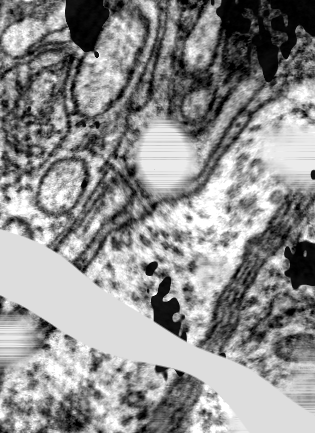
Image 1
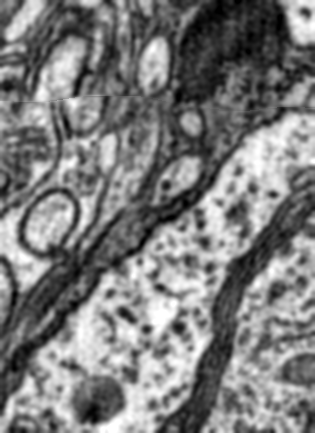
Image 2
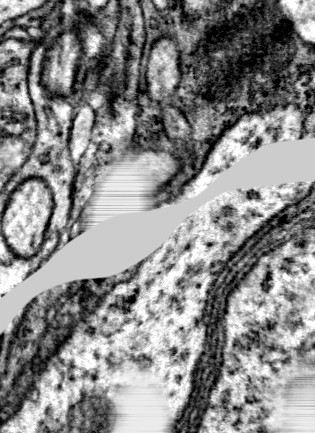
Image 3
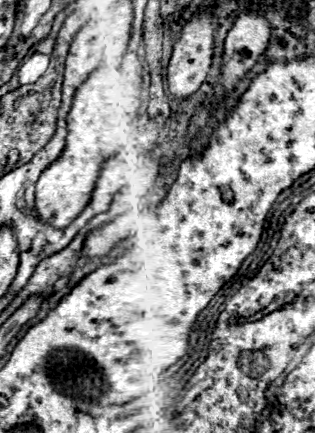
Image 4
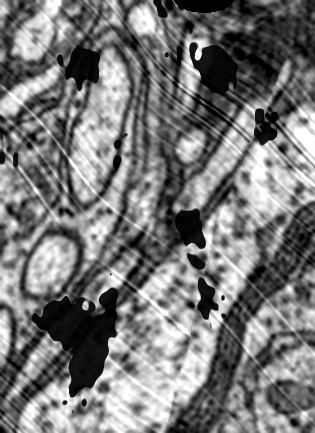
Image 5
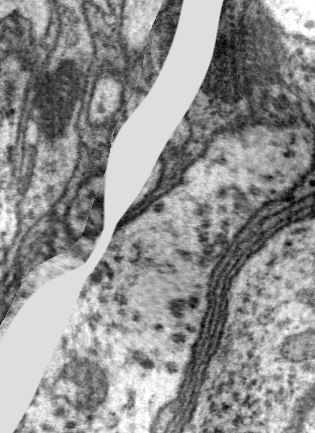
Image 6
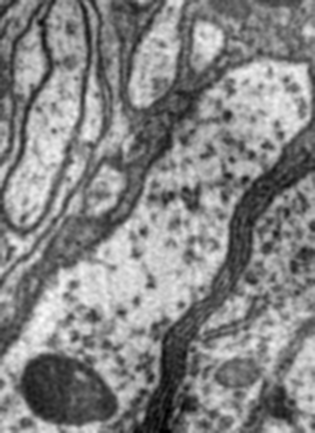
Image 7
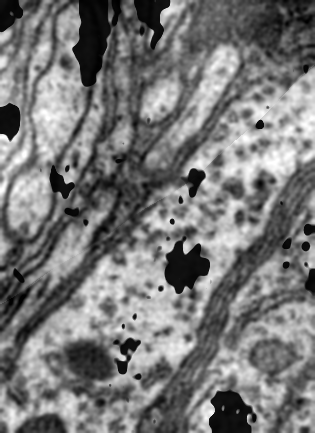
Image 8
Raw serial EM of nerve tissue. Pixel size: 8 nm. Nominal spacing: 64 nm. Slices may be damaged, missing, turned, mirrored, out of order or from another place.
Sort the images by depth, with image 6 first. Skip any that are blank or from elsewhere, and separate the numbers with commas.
6, 3, 2, 1, 5, 8, 4, 7

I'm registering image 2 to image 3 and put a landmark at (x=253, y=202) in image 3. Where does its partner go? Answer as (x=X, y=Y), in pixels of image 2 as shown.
(x=264, y=191)

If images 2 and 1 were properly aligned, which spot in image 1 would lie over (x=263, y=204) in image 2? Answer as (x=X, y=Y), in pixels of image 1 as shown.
(x=275, y=181)

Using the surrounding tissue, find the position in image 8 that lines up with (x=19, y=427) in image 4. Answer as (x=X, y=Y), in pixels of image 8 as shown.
(x=32, y=421)

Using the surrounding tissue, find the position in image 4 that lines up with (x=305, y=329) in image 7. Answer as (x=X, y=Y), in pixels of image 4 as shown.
(x=314, y=328)

